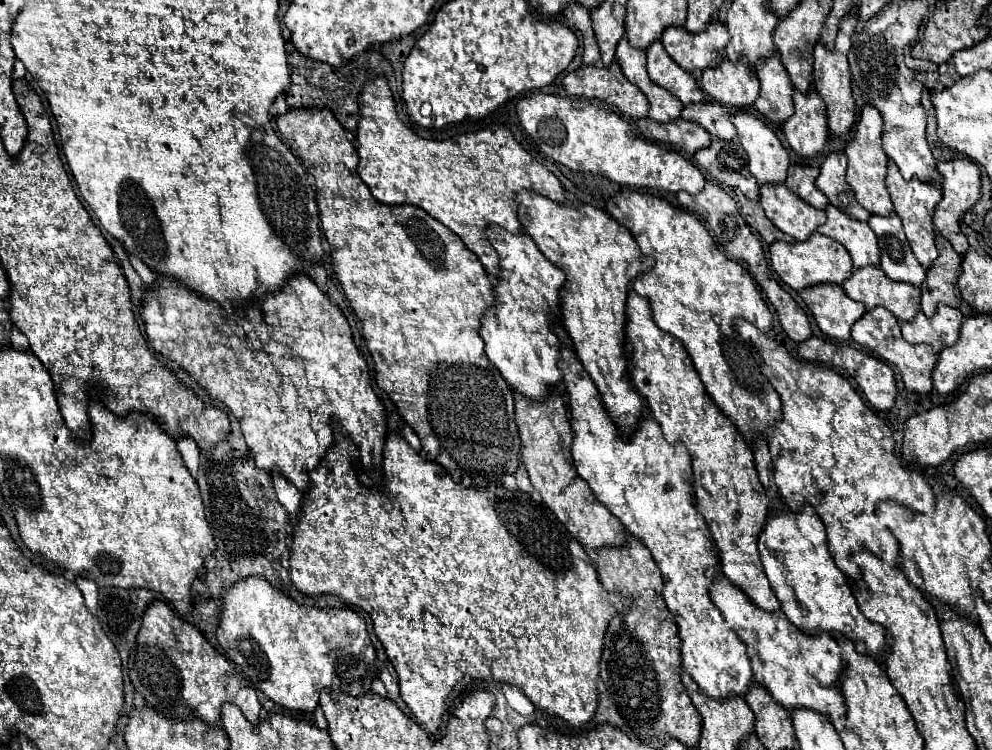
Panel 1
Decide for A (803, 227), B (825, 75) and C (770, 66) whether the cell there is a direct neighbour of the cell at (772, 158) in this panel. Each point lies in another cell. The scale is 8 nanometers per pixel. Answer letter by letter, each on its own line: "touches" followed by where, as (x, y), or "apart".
A: touches (772, 184)
B: apart
C: touches (767, 120)

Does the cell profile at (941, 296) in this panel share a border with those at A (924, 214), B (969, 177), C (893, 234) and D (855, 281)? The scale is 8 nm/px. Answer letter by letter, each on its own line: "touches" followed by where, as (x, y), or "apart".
A: touches (937, 251)
B: touches (949, 243)
C: touches (924, 279)
D: touches (920, 298)

